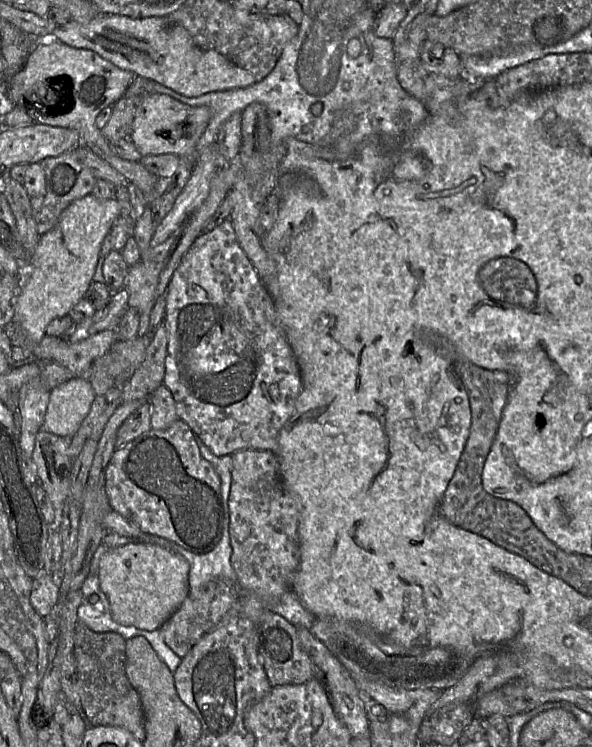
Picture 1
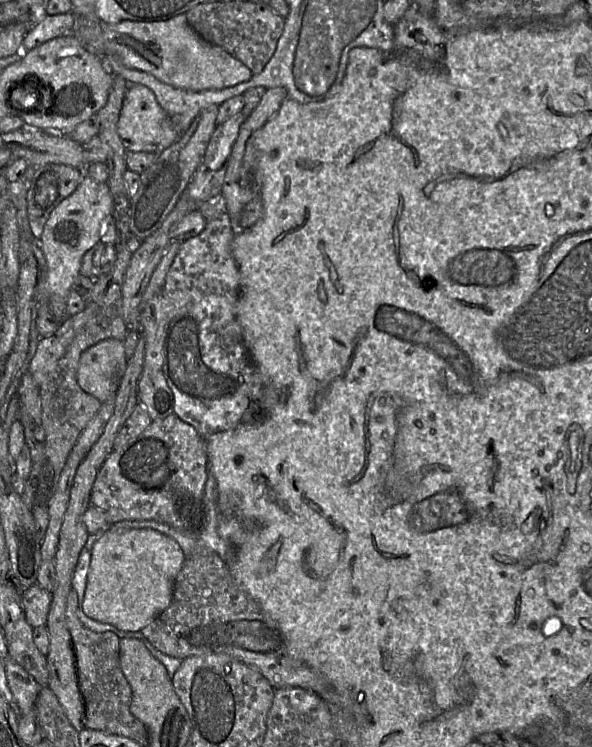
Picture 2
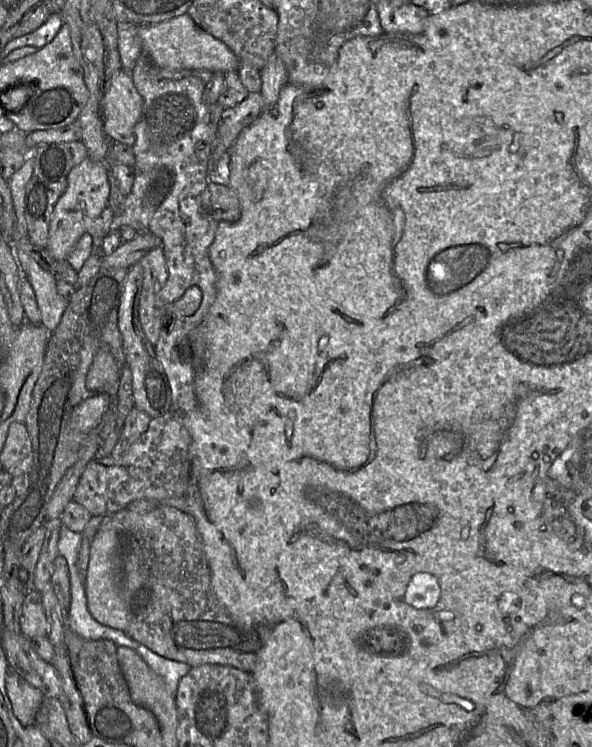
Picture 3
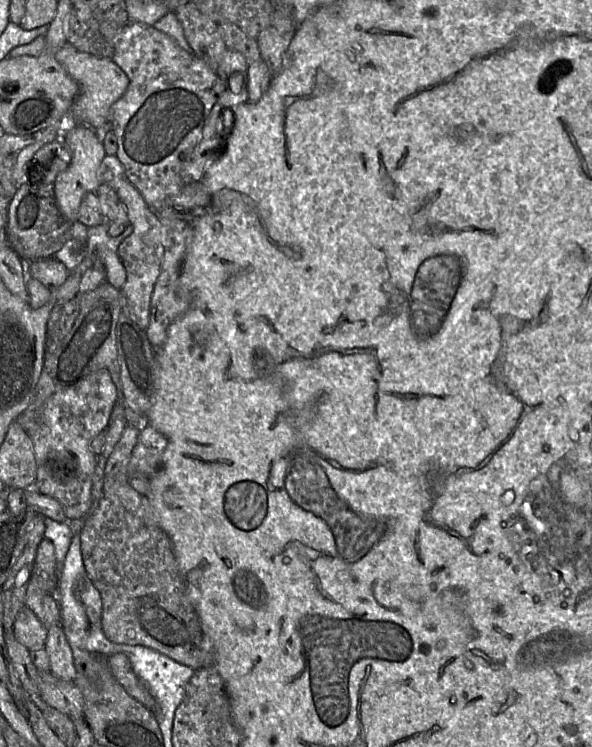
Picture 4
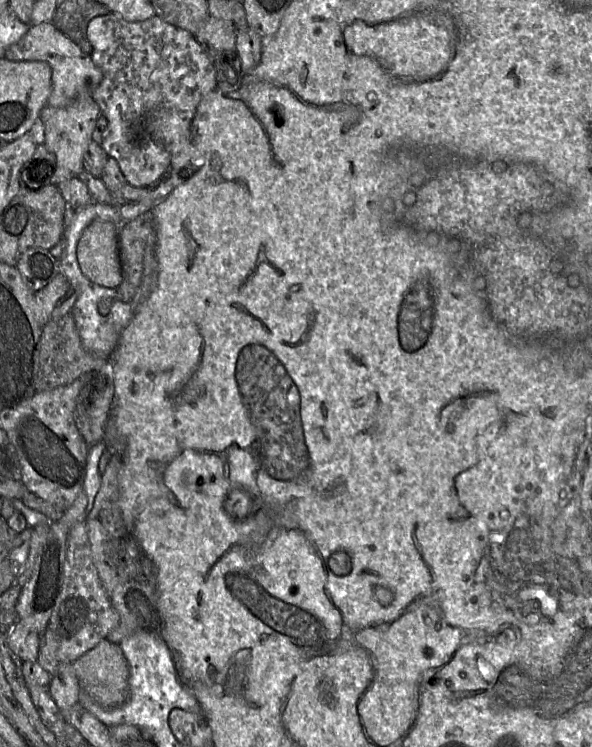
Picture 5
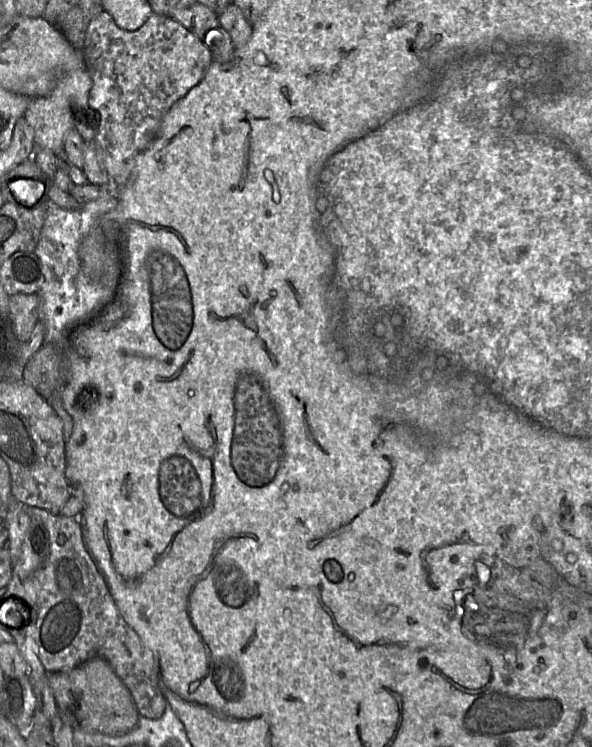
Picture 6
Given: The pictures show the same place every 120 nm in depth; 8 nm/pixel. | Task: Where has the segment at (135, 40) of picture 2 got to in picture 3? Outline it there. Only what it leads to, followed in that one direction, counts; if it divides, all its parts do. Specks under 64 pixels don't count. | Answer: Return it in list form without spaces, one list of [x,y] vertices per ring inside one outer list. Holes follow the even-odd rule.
[[[188,13],[164,22],[138,26],[138,36],[143,55],[159,69],[238,72],[240,61],[233,51],[198,26]]]

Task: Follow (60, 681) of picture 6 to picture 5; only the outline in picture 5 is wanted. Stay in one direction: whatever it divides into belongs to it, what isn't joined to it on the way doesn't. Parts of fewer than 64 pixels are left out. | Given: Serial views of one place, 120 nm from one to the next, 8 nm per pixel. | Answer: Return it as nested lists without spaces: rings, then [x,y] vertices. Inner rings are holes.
[[[106,639],[84,653],[72,663],[79,682],[79,690],[85,691],[104,707],[118,707],[129,698],[129,665],[118,644]]]

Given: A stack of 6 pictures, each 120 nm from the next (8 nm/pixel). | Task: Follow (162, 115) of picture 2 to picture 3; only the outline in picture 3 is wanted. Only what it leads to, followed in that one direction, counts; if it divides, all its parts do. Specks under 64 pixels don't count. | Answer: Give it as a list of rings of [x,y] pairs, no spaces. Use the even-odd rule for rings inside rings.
[[[121,69],[110,81],[101,101],[103,130],[112,142],[120,142],[129,147],[135,143],[134,127],[143,109],[143,98],[137,91],[128,72]]]

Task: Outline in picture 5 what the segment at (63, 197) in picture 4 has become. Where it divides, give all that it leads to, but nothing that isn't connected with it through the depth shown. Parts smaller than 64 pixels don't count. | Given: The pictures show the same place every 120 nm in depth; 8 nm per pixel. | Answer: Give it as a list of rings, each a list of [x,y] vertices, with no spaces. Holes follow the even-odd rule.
[[[91,94],[78,96],[67,107],[54,108],[47,105],[43,108],[40,113],[40,120],[43,122],[45,129],[43,145],[56,158],[56,167],[50,185],[57,187],[61,182],[78,177],[84,171],[83,154],[92,142],[92,134],[99,116],[100,108]]]

